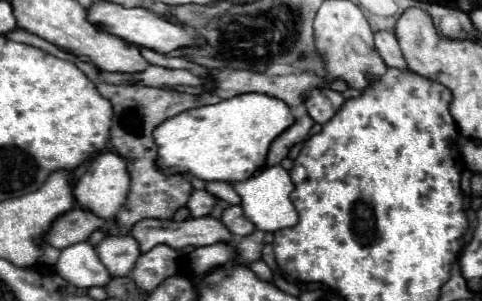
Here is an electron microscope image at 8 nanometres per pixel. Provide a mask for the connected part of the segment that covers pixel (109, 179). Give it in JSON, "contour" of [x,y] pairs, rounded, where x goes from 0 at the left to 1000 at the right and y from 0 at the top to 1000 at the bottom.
{"contour":[[[226,498],[205,505],[189,532],[180,571],[164,591],[164,605],[156,618],[160,678],[193,698],[201,718],[210,718],[218,731],[239,724],[247,691],[259,678],[259,658],[268,638],[268,565],[263,565],[263,551],[268,551],[268,525],[251,525],[251,512],[226,505]]]}

